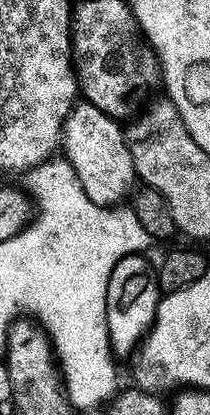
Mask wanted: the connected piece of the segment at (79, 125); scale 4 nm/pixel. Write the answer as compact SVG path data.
M78 104L64 131L65 157L76 172L86 195L101 206L114 208L122 204L126 197L129 199L135 193L134 182L139 181L138 169L134 166L134 152L131 143L126 143L126 134L122 129L119 123L94 106Z

